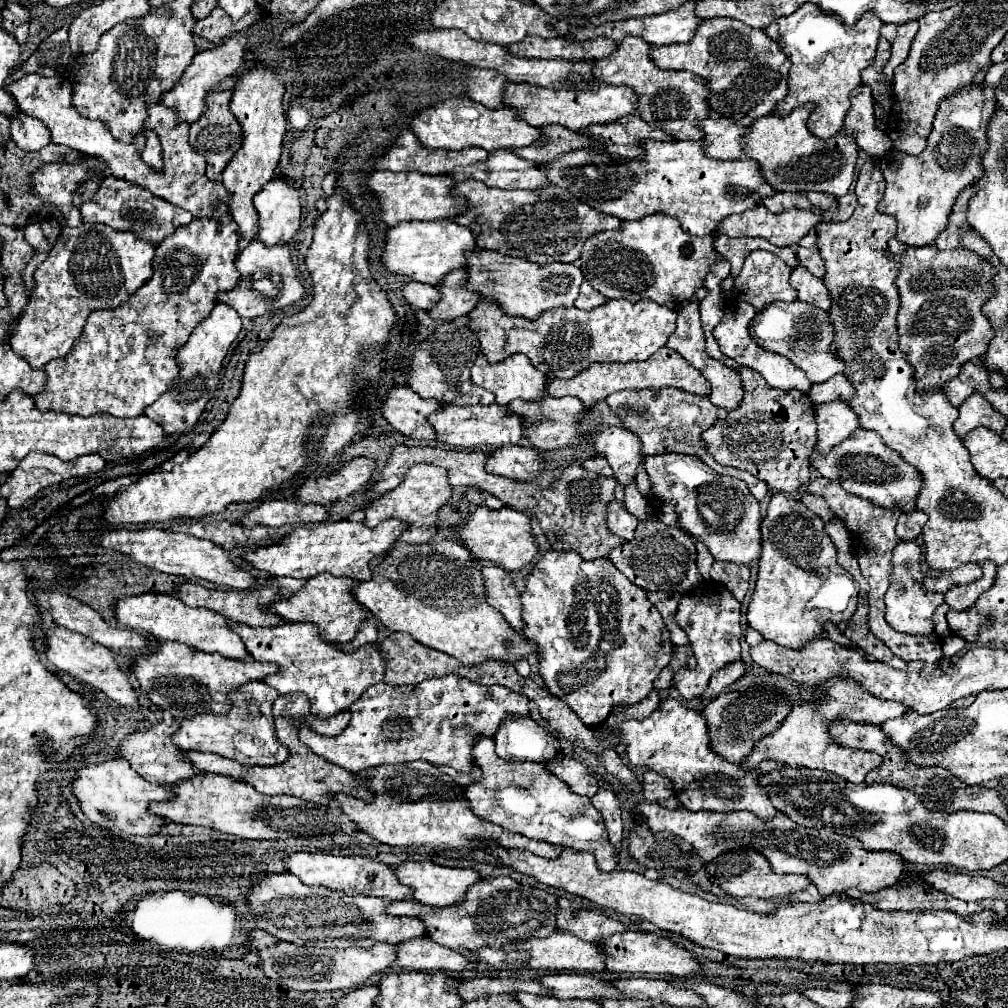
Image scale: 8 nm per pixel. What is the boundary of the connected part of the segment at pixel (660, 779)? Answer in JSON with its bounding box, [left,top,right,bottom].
[642,770,674,802]

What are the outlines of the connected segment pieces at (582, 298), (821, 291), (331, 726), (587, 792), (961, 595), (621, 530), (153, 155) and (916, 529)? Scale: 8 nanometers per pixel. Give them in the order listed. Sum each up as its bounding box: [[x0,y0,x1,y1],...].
[[574,280,606,310],[790,266,830,310],[306,710,350,736],[544,758,602,798],[944,560,996,610],[606,502,638,540],[140,132,162,170],[896,510,926,540]]

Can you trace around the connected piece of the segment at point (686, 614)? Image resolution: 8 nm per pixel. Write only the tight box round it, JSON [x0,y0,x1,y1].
[674,582,742,700]

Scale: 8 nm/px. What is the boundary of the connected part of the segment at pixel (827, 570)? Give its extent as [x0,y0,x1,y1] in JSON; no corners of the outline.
[746,494,858,650]

